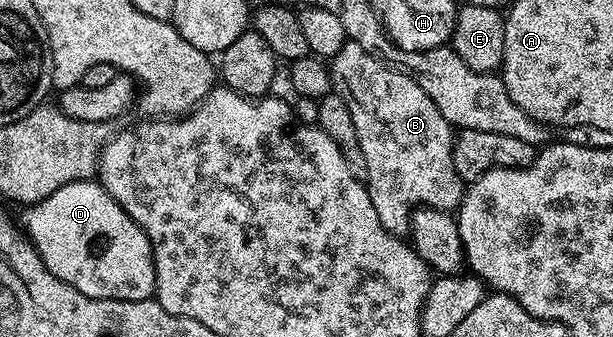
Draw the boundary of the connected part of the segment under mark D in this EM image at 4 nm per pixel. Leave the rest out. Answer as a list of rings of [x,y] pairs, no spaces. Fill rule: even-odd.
[[[99,181],[71,182],[58,188],[46,200],[35,203],[24,214],[22,229],[38,252],[42,264],[58,280],[78,288],[88,298],[117,298],[118,300],[146,300],[156,293],[156,273],[152,245],[130,220],[130,216],[107,194]]]

